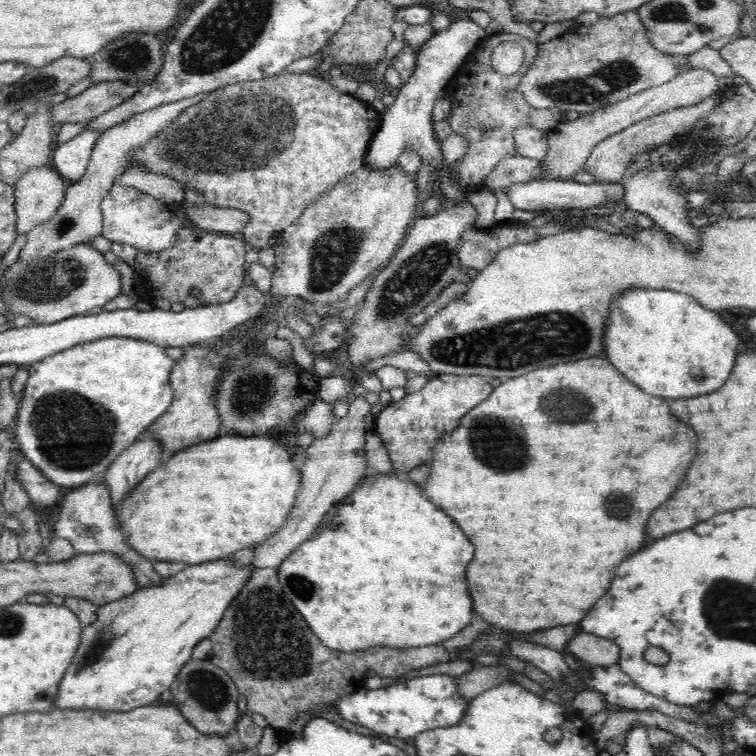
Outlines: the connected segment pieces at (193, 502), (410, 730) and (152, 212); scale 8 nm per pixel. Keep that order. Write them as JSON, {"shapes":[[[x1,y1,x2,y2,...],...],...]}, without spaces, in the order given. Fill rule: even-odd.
{"shapes":[[[220,436,220,438,214,438,212,442,200,442,196,446,188,446,184,450,180,450,180,454,174,454,174,458,166,458,168,462,163,462,152,470,148,476,134,488,134,492,124,498,118,506,118,512,114,512,114,520,116,525,121,529,123,536,127,538,128,545,138,552,140,556,148,558,153,561,170,561,170,562,184,562,187,565,198,565,204,562,212,562,212,560,218,560,218,558,229,558,234,552,238,550,244,550,248,548,250,544,258,546,262,542,266,542,274,532,279,532,280,528,286,524,292,508,294,508,294,502,296,502,296,496,298,496,298,490,300,490,300,482,302,482,301,469,296,469,294,461,292,461,293,452,291,448,285,447,276,440,268,438,268,436,258,438,242,438,242,436]],[[432,674,413,677,403,683,368,690,365,686,336,700,334,709,348,722,375,730,376,734,393,741,415,739,419,732,456,726,468,708,469,700,458,695,456,677,450,674]],[[112,185,110,192,102,199,100,208,103,218,101,235,112,243,130,244,144,252,162,252,172,248,178,230,184,226,184,222,168,207,167,203,131,186]]]}

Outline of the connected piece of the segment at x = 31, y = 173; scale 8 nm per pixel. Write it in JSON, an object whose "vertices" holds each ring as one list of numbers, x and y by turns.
{"vertices":[[51,165,30,168,19,178,15,186,15,213,17,234,27,234,35,226,50,220,57,212,65,197,66,181]]}

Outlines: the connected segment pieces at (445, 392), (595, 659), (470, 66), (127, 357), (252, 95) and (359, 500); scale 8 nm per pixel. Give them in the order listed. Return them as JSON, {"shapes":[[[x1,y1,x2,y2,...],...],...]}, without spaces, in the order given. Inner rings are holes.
{"shapes":[[[435,373,420,392,406,394,399,402,386,400,374,410,373,431,382,439,393,470,410,472,420,464,429,464,433,448,442,435,456,430,460,418,492,394,489,379,478,375]],[[578,634,570,639,568,650,593,666,608,666,618,663,620,660,620,646,614,641,601,636,588,634]],[[498,33,482,39,474,52,468,56,468,62,456,72,453,80,446,85,445,94,451,100,449,124,456,134,462,134,468,141,465,155,449,164,450,174,460,186,466,190,476,191,484,186,484,182,493,170,508,156,516,156,514,131,520,127,537,128,542,132,554,129,563,121,563,112,556,108,532,108,524,93,517,90,522,76,530,70,537,60,539,45,530,39,512,33],[514,41,522,47,526,54,525,62,516,74,500,74,494,70,492,51,502,42]],[[106,337,90,342,76,344,72,348,56,352,40,362,32,362,29,365,29,376,25,385,26,390,24,397,19,402,19,411,15,420,16,428,13,432,13,439,17,444,18,450,22,452,22,456,30,460,34,466,40,469,40,472,55,485,80,487,96,474,102,474,105,470,124,452,126,448,132,446,140,434,144,433,149,424,152,424,159,416,162,416,172,403,174,391,171,385,171,372,175,361,166,353,166,347,152,344,142,339,133,339,130,337]],[[317,71,300,72,300,74,276,74,268,76,260,80,248,80,242,84,228,84,228,88,216,88,208,94,208,98,204,98,202,102,194,104,190,108,186,108,166,130,162,130,156,138,152,138,150,142,146,142,144,146,132,150,126,158,126,167,131,167,134,163,144,165,146,169,152,171,154,176,162,176,164,178,173,179,178,182,182,188,190,187,196,189,202,194,206,203,226,208,235,208,250,214,250,224,244,226,244,230,239,236,244,240,248,248,260,250,268,247,270,236,276,232,282,232,287,226,293,225,294,222,302,216,302,212,324,192,332,190,344,176,356,172,358,168,365,166,365,156,368,152,369,144,372,137,376,134,376,129,380,126,381,113,378,112,370,102,364,102,358,99,356,95,338,93,330,83,328,78,322,76]],[[392,472,390,474,371,473,362,482,362,486,355,488,346,497,346,502,338,508,338,514,332,516,328,522,324,522,325,528,320,531,320,534,313,534,278,566,277,575,283,588,283,594,291,602,291,609,303,617,314,634,321,640,321,643,330,650,356,652,356,650,374,648,374,646,412,648,412,646,440,645,442,642,450,640,452,636,456,636,462,628,471,624,472,598,470,598,470,590,466,584,466,566,470,564,470,560,474,556,474,546,466,538,466,534,458,528,458,524,450,516,446,516,444,512,436,510,436,506,421,492,422,489,418,484,400,480]]]}

